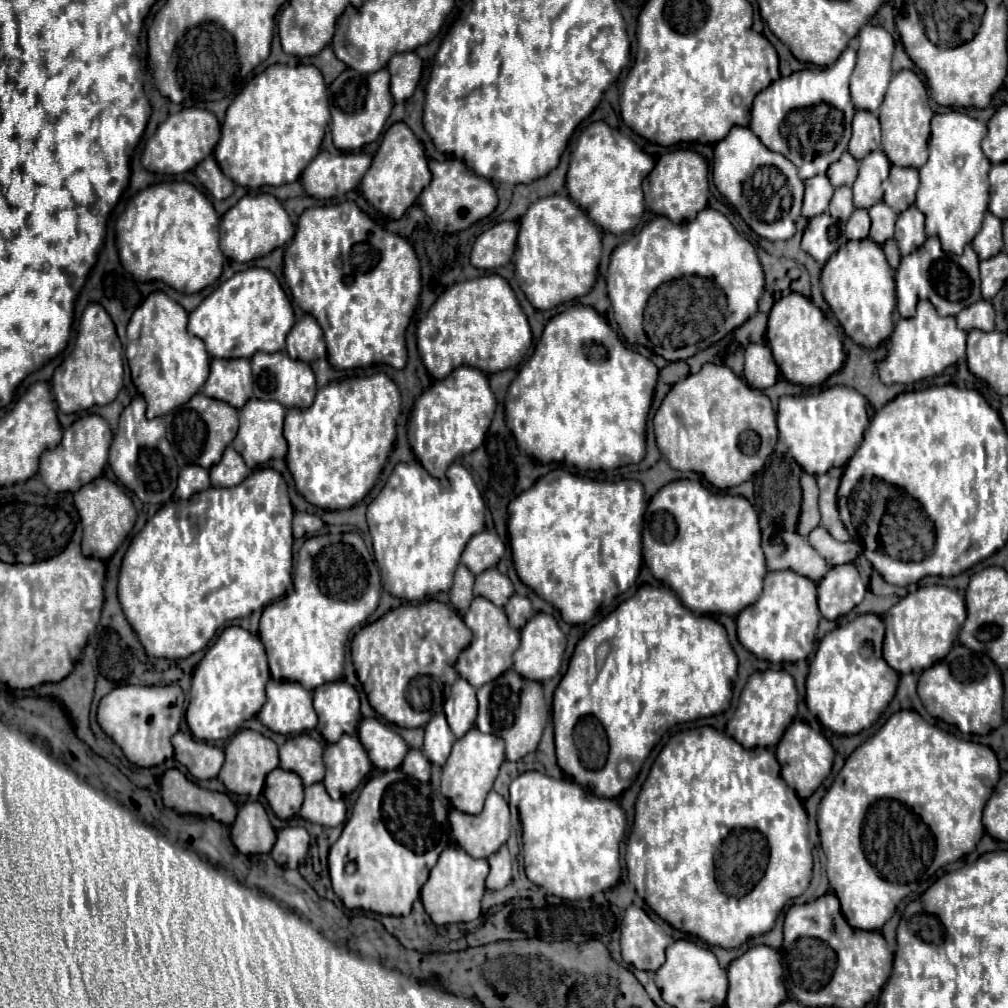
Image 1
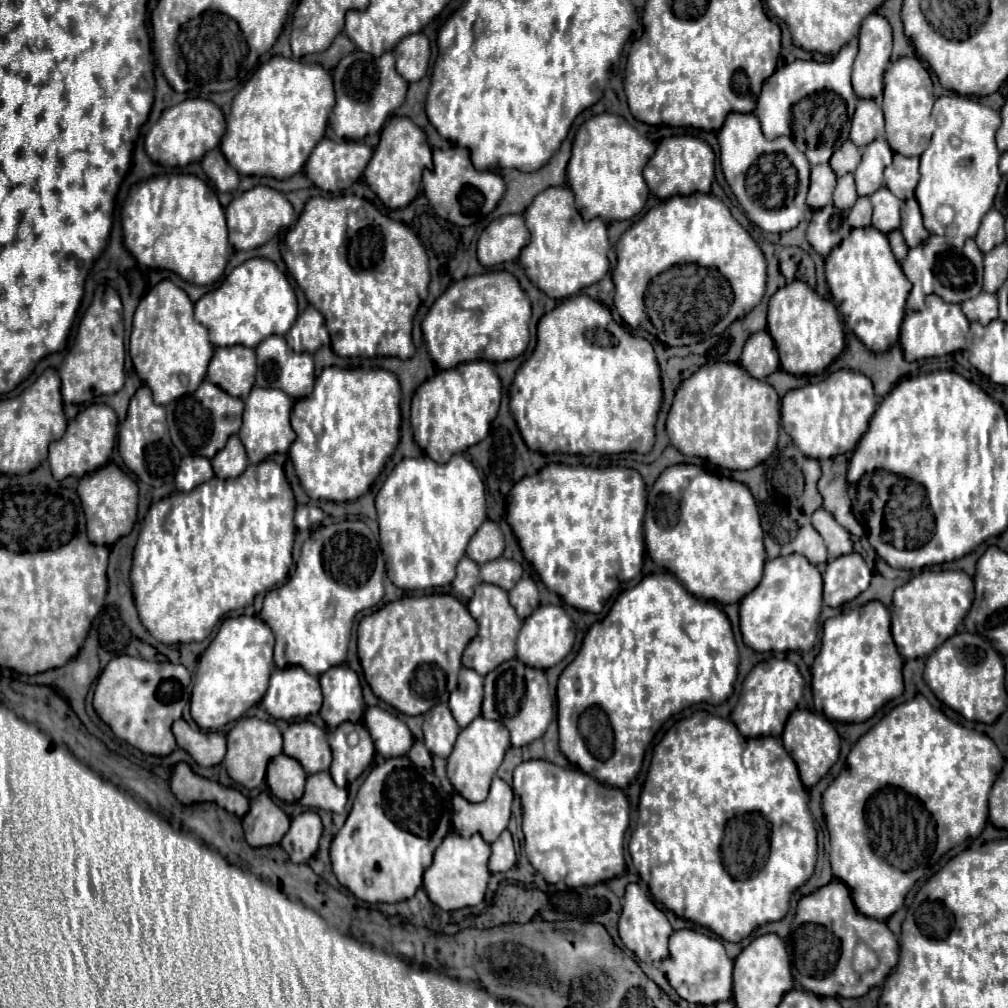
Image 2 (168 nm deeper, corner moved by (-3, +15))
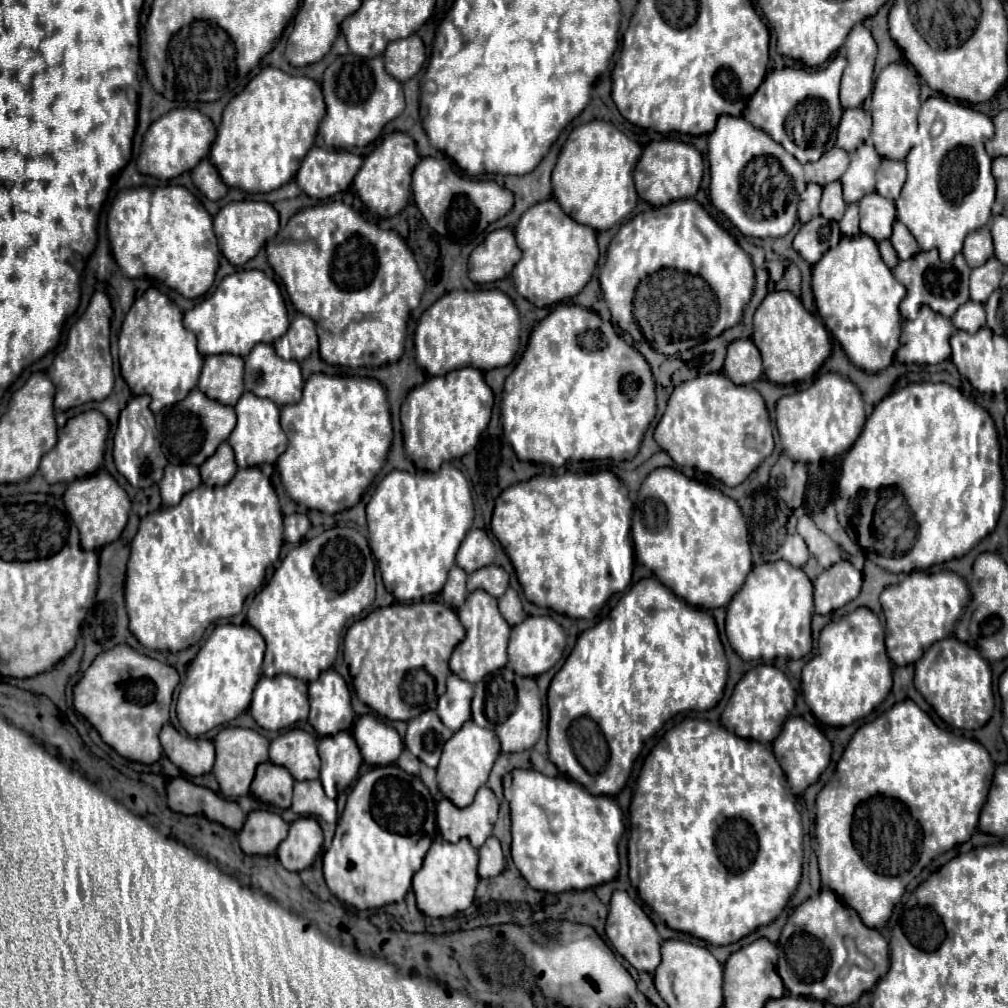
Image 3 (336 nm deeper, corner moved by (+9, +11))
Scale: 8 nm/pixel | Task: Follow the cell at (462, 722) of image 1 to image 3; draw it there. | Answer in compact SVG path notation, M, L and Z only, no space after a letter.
M450 675L448 677L448 689L438 699L438 715L448 725L448 729L458 731L468 719L470 719L470 701L472 701L472 683Z

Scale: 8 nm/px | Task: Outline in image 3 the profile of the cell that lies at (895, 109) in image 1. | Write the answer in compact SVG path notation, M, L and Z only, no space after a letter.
M890 63L888 67L884 67L878 73L878 77L874 81L870 111L872 111L872 121L874 121L872 123L872 141L874 141L874 147L880 153L880 157L902 161L902 159L906 159L908 151L914 145L920 145L932 137L932 129L920 129L920 123L918 123L920 109L930 97L944 96L935 91L921 93L916 73L904 63Z

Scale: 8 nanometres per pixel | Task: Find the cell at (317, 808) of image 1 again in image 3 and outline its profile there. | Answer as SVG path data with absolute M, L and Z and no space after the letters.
M318 779L294 783L294 801L290 809L298 815L312 815L326 823L336 823L336 801L326 797Z

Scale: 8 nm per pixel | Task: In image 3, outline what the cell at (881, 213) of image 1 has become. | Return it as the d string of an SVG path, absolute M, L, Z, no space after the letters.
M870 193L860 203L860 231L874 241L884 241L892 235L892 221L896 219L894 201Z

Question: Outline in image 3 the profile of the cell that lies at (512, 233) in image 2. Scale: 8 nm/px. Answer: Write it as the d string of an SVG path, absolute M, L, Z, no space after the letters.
M496 229L468 257L468 275L474 283L490 283L506 277L520 261L520 247L516 245L512 229Z

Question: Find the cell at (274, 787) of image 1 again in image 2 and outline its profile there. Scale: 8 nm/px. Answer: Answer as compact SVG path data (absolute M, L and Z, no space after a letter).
M278 755L268 763L266 783L278 799L296 803L304 793L306 773L298 761L292 761L292 757Z

